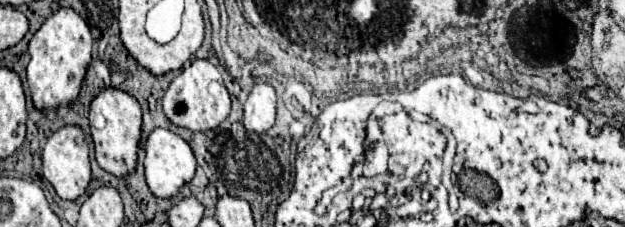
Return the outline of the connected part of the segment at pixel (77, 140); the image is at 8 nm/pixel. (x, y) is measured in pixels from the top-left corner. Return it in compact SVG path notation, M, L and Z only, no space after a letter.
M65 124L59 130L55 130L47 138L47 144L41 152L41 160L43 160L43 174L49 180L49 184L55 188L59 198L77 200L87 190L87 184L91 180L91 168L89 168L89 148L81 126Z

